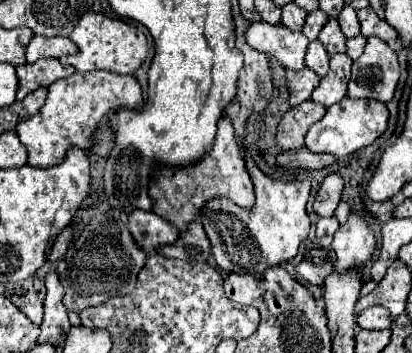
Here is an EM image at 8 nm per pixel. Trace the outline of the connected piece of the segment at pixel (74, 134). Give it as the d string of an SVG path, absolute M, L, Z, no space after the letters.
M104 70L86 74L76 72L48 86L46 104L40 108L36 116L20 122L16 126L16 134L28 150L28 164L34 168L50 168L62 162L70 146L88 150L92 144L92 132L104 116L120 108L140 108L142 104L142 88L134 76L120 76Z

